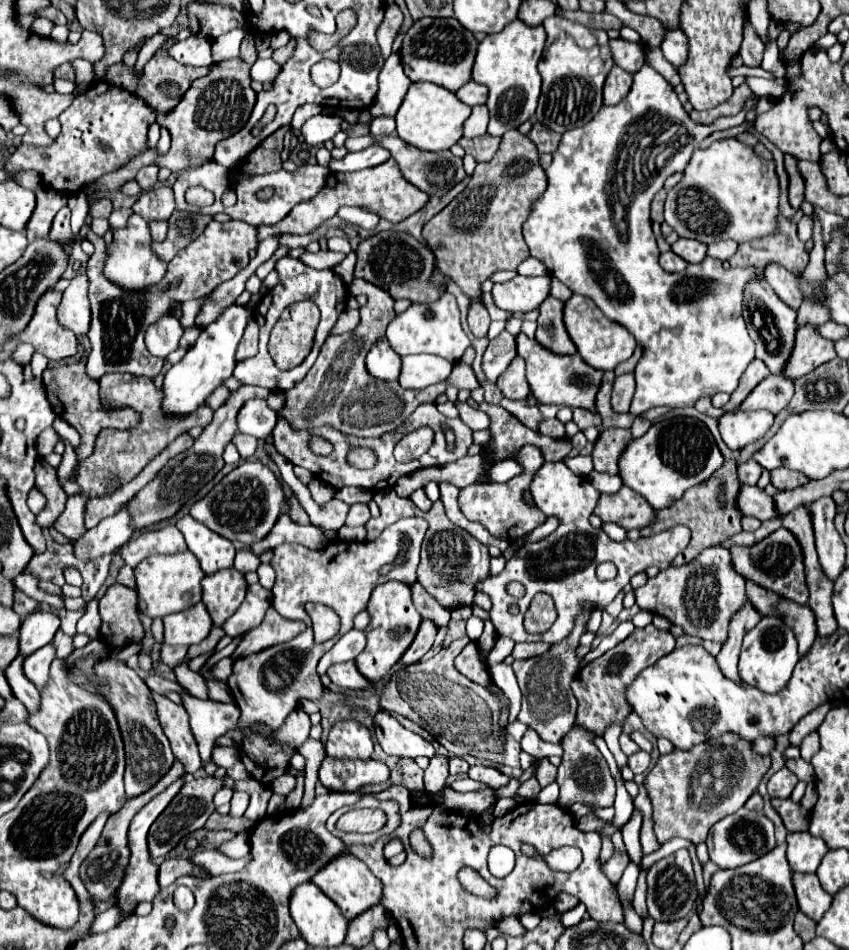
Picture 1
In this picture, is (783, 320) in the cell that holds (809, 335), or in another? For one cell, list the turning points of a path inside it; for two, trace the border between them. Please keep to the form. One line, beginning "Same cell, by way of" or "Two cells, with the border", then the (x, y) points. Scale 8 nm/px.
Two cells, with the border (783, 375), (783, 372), (786, 371), (787, 364), (790, 363), (792, 353), (794, 352), (795, 334), (797, 333), (798, 327)

